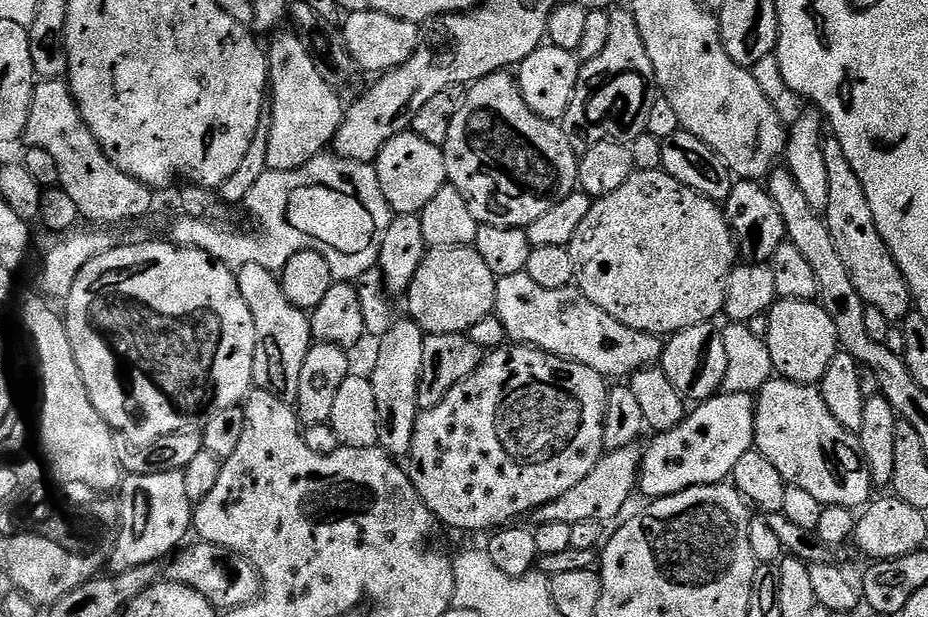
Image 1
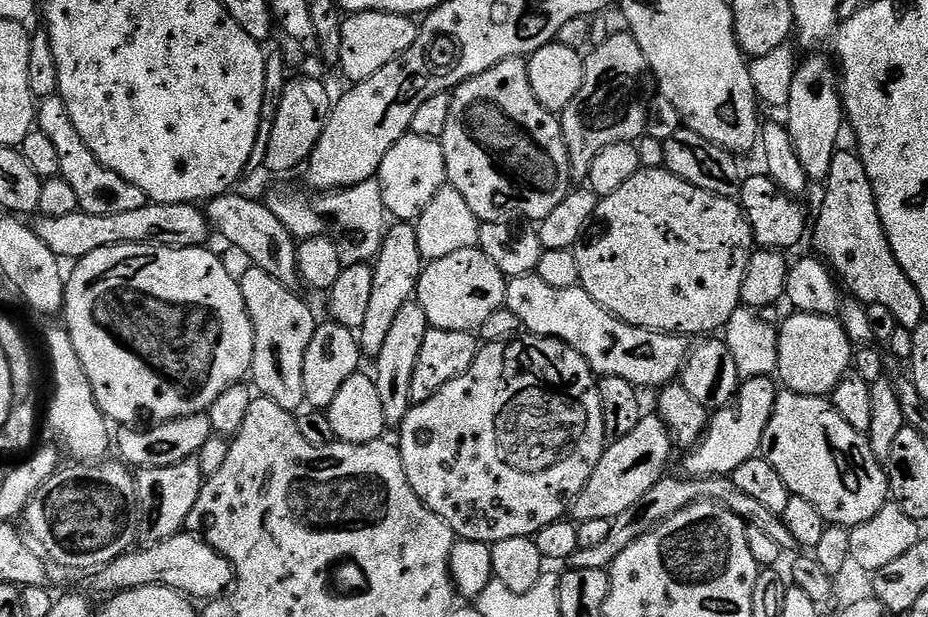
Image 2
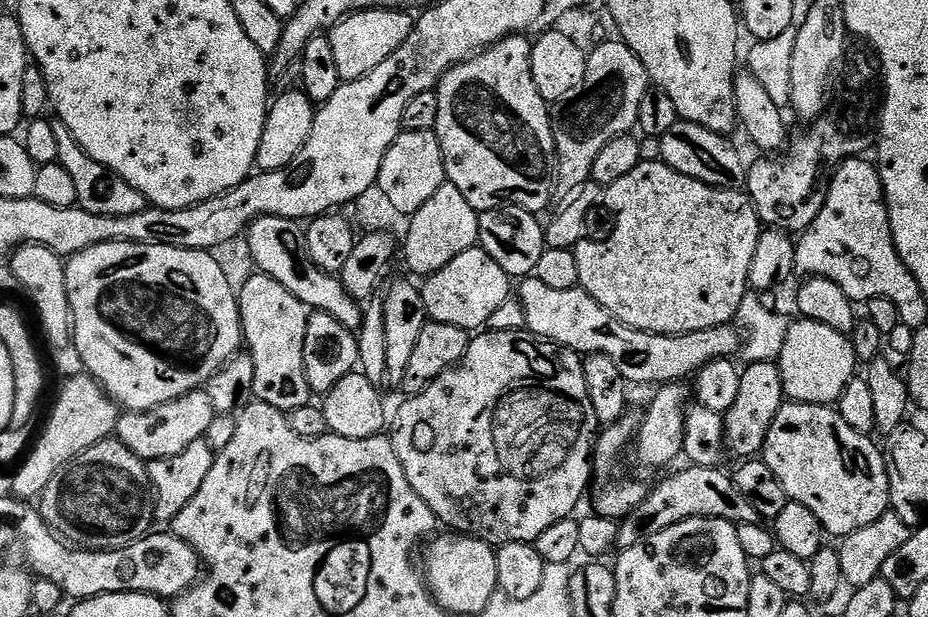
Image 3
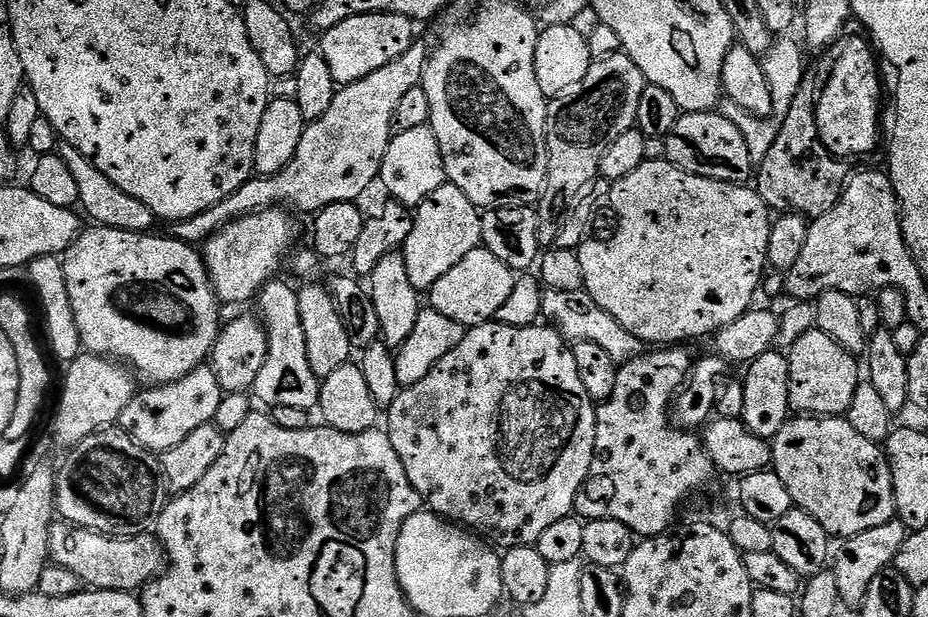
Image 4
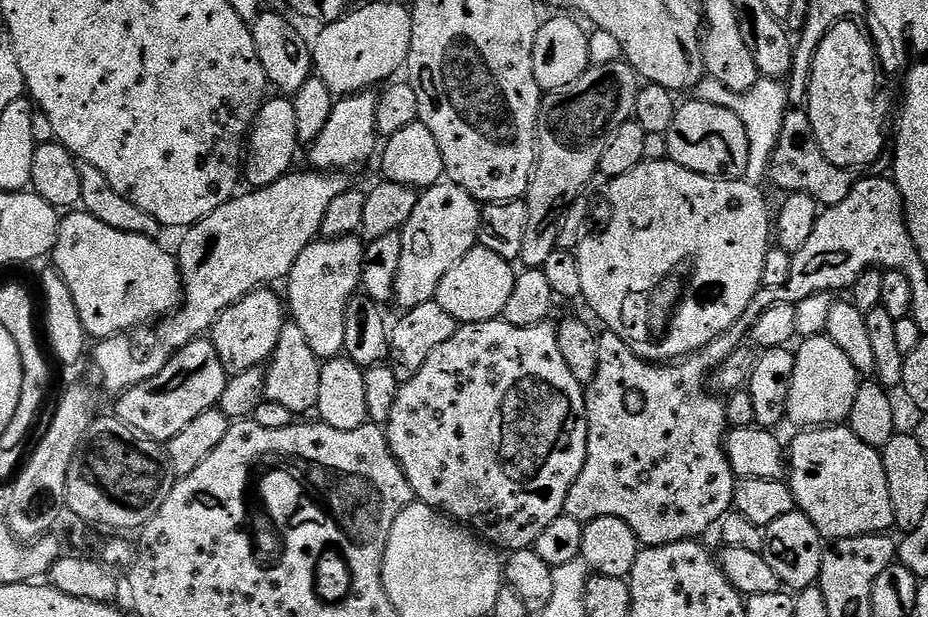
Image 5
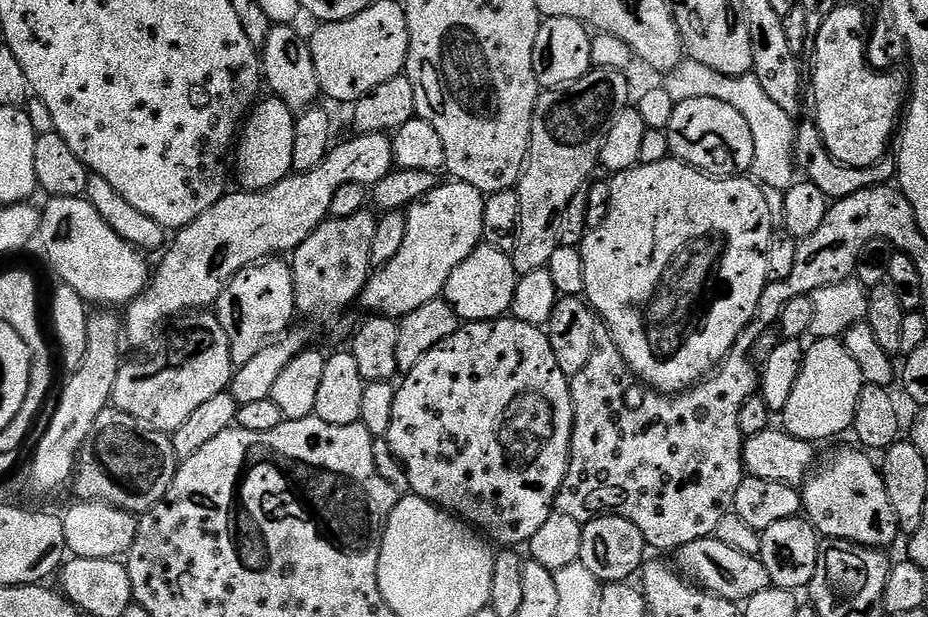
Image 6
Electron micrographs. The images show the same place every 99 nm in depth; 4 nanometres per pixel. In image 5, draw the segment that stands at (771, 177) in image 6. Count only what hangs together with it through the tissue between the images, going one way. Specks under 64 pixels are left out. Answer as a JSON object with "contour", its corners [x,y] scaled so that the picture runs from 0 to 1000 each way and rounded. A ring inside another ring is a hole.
{"contour":[[[820,126],[811,143],[803,149],[792,149],[778,133],[767,130],[765,139],[767,149],[759,149],[758,162],[765,165],[769,172],[778,172],[795,191],[800,191],[800,204],[804,204],[804,217],[808,230],[808,263],[806,264],[806,284],[804,287],[807,298],[816,301],[822,300],[822,292],[828,285],[830,256],[834,250],[834,237],[838,237],[838,224],[843,211],[843,191],[849,177],[849,146],[839,130],[825,130]]]}

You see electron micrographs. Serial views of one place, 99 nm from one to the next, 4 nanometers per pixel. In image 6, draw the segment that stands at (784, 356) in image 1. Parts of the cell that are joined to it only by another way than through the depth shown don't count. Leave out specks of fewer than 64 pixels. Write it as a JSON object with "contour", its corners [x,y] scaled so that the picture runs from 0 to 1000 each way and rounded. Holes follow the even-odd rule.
{"contour":[[[876,549],[874,556],[870,559],[860,619],[856,619],[856,632],[851,632],[851,652],[847,652],[845,660],[843,694],[862,713],[883,716],[917,695],[925,639],[929,639],[932,619],[929,600],[925,600],[925,587],[916,580],[912,561],[904,549]]]}

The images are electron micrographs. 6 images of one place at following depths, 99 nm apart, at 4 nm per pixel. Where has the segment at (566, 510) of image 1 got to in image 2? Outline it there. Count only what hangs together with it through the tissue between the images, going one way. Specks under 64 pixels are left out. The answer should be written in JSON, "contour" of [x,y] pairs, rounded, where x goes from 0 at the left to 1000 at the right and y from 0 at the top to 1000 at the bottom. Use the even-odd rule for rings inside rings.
{"contour":[[[710,671],[702,673],[691,673],[688,690],[683,690],[675,710],[661,713],[652,724],[644,755],[640,755],[640,768],[636,768],[631,788],[627,788],[614,818],[617,844],[625,849],[640,846],[640,840],[659,844],[666,840],[666,833],[679,827],[679,820],[690,812],[696,794],[716,776],[721,763],[720,750],[724,746],[726,715]]]}

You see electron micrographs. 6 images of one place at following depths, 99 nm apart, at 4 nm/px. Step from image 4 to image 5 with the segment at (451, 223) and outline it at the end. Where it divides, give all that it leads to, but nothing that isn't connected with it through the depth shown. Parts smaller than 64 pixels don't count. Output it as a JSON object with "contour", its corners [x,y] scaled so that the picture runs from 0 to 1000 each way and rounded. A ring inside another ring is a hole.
{"contour":[[[475,295],[466,305],[453,311],[450,334],[446,334],[446,347],[435,363],[431,384],[433,386],[433,426],[429,431],[429,451],[425,468],[426,491],[432,493],[432,501],[439,502],[446,496],[455,496],[455,489],[463,489],[470,483],[472,457],[481,451],[481,438],[494,431],[506,405],[514,400],[517,386],[518,332],[498,301],[486,295]]]}

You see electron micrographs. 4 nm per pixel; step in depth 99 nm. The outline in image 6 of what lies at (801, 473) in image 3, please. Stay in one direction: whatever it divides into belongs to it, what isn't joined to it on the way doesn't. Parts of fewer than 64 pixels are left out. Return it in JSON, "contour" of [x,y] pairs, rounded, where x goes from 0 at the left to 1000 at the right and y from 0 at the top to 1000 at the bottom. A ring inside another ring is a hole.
{"contour":[[[918,726],[899,734],[897,747],[889,759],[880,757],[865,780],[865,835],[885,870],[915,875],[917,882],[957,891],[966,869],[971,867],[963,820],[959,820],[959,801],[955,801],[953,775],[945,747],[943,752],[934,731]]]}

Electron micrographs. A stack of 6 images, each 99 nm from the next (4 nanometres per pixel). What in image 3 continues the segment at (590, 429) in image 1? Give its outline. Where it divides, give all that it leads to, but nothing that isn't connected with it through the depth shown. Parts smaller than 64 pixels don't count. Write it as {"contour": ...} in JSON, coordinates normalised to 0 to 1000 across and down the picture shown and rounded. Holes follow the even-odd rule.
{"contour":[[[518,536],[510,543],[504,554],[502,574],[495,590],[481,600],[459,632],[448,642],[441,642],[434,650],[436,655],[427,668],[427,682],[420,687],[420,712],[425,729],[429,736],[429,749],[433,749],[433,762],[438,768],[438,781],[446,788],[446,801],[463,820],[471,844],[478,849],[480,857],[498,869],[509,869],[531,885],[563,878],[577,878],[580,865],[586,864],[597,846],[606,846],[617,835],[616,830],[625,817],[629,796],[635,796],[640,778],[640,728],[644,705],[644,689],[640,658],[636,658],[636,639],[631,632],[631,606],[626,572],[615,571],[612,564],[605,564],[593,551],[583,551],[568,536],[531,538]]]}

